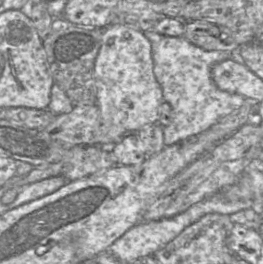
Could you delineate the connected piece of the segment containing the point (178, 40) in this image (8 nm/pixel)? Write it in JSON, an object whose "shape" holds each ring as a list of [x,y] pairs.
{"shape":[[[154,30],[143,32],[151,42],[154,74],[162,87],[164,101],[168,102],[173,110],[171,123],[163,127],[165,146],[208,130],[221,117],[244,103],[243,96],[220,90],[212,79],[212,66],[235,58],[236,52],[205,50],[184,36],[168,36]]]}

